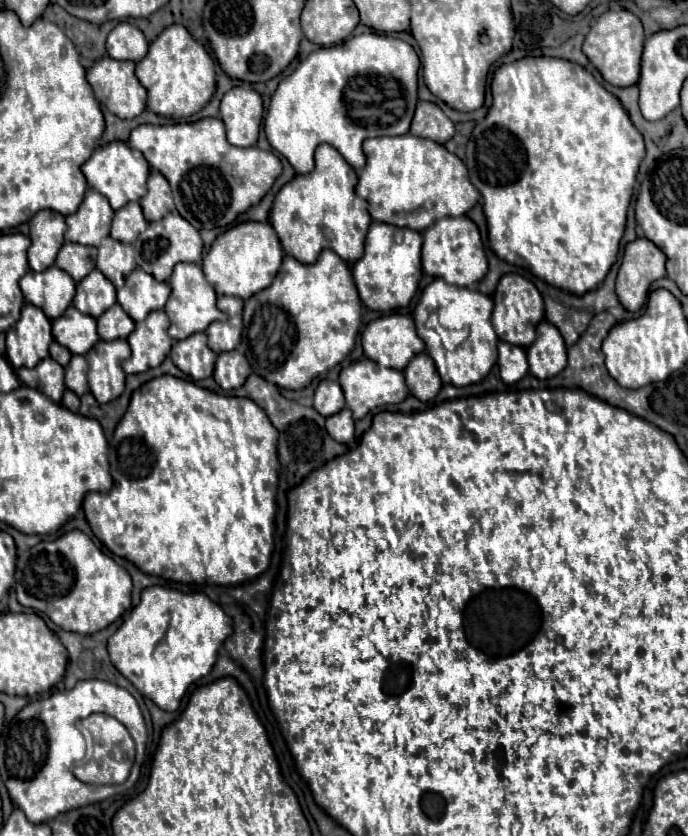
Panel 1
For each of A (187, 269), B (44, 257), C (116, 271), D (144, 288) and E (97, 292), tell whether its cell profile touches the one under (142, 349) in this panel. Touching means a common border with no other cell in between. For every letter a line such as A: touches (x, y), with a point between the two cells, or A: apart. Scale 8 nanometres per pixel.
A: touches (168, 324)
B: apart
C: apart
D: touches (148, 313)
E: apart

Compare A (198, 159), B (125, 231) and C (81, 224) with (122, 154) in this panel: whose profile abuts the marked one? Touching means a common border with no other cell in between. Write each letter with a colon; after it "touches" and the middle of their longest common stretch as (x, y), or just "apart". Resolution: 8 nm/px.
A: touches (141, 153)
B: touches (126, 203)
C: touches (103, 195)

